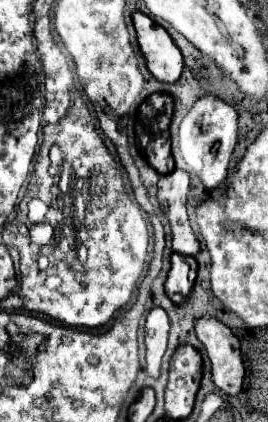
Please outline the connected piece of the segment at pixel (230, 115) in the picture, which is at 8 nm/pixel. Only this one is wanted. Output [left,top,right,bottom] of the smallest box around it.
[179,94,237,190]

